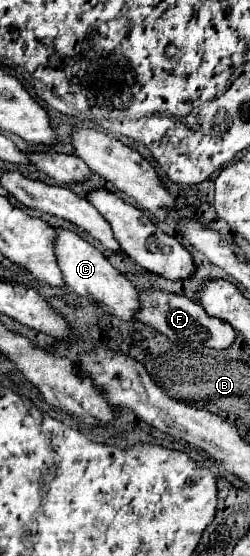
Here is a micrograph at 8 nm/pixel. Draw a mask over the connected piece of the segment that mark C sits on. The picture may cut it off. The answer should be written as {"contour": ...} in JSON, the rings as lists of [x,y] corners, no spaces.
{"contour":[[[54,228],[54,252],[60,266],[60,272],[64,276],[64,284],[72,286],[72,290],[80,296],[86,296],[88,300],[98,302],[102,308],[108,308],[110,314],[118,316],[120,320],[134,320],[134,312],[138,310],[138,290],[132,286],[130,280],[126,280],[108,260],[106,256],[96,250],[92,244],[82,240],[76,232],[68,228]]]}

